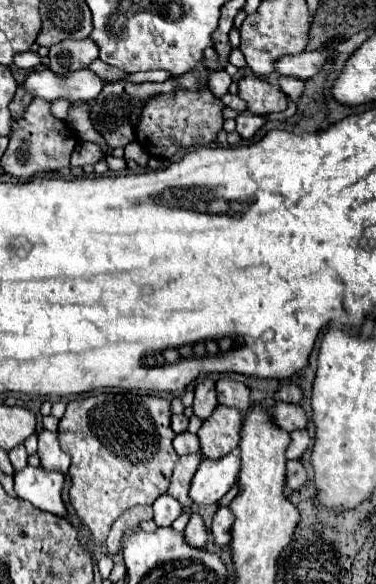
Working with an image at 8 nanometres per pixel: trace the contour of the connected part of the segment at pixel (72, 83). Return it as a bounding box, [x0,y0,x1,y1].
[24,69,104,101]

